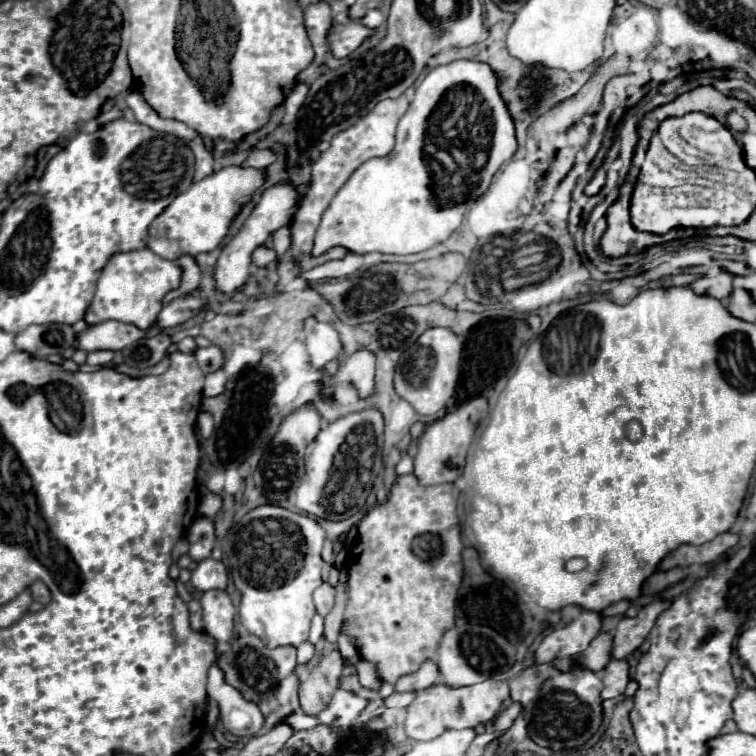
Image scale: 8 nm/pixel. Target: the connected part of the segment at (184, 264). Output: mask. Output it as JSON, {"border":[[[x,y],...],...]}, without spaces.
{"border":[[[183,255],[177,259],[177,265],[181,267],[181,285],[173,291],[169,291],[163,299],[163,303],[169,303],[171,299],[175,297],[181,297],[181,295],[189,295],[189,293],[197,293],[199,289],[199,283],[201,283],[201,271],[195,263],[195,259],[191,255]]]}

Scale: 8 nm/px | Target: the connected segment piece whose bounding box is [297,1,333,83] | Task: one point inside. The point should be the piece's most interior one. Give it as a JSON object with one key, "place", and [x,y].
{"place":[318,19]}

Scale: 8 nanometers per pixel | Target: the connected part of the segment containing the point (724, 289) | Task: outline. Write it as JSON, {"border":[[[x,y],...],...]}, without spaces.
{"border":[[[723,271],[715,277],[701,277],[697,279],[693,285],[693,291],[699,293],[699,295],[709,295],[709,297],[715,297],[715,299],[725,299],[729,297],[731,289],[733,289],[733,275]]]}

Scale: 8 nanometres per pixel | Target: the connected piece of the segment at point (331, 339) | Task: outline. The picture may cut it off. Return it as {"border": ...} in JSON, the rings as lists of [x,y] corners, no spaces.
{"border":[[[313,317],[305,321],[305,345],[315,367],[323,367],[341,353],[341,339],[333,325],[321,323]]]}

